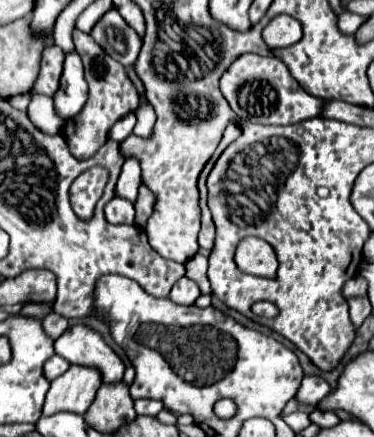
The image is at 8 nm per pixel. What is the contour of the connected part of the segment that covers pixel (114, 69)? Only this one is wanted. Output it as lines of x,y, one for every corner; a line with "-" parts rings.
75,28
73,44
77,48
77,54
85,62
85,80
89,82
89,108
83,108
75,118
67,120
63,138
65,138
71,154
75,158
83,160
83,158
91,158
107,142
107,134
117,120
121,120
125,114
129,114
137,108
139,94
137,94
137,88
133,86
133,82
129,80
125,68
117,60
111,60
111,56
107,56
103,52
103,48
99,48
99,44
95,44
95,40
89,34
79,32

